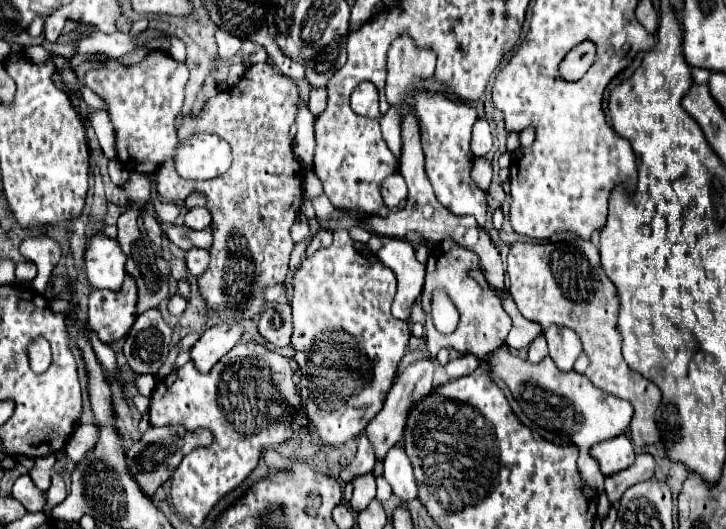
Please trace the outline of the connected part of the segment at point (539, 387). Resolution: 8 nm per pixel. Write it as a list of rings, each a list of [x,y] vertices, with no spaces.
[[[500,347],[492,359],[494,373],[508,385],[512,397],[522,407],[522,413],[530,419],[530,429],[546,435],[548,439],[560,439],[574,443],[580,451],[588,451],[590,445],[626,433],[632,419],[632,405],[620,397],[604,395],[584,375],[576,371],[560,371],[550,357],[540,363],[514,357],[508,347]]]

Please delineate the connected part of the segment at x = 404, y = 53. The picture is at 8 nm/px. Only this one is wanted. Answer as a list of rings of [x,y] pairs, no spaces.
[[[408,35],[394,39],[388,49],[388,77],[384,87],[386,99],[390,103],[400,103],[406,95],[420,91],[420,87],[432,79],[434,65],[434,51],[416,47]]]

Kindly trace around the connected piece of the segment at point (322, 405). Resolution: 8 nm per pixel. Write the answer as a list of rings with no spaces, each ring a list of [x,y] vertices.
[[[336,229],[332,245],[306,257],[294,275],[294,331],[290,345],[294,347],[294,361],[300,365],[298,391],[302,407],[310,425],[316,429],[316,441],[320,445],[344,445],[352,437],[360,435],[370,419],[382,409],[411,336],[408,323],[394,319],[390,313],[394,293],[396,277],[392,269],[384,267],[368,245],[354,241],[346,229]]]

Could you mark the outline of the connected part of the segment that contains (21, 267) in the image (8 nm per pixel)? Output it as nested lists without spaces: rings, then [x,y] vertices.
[[[30,261],[16,265],[16,279],[18,281],[32,281],[36,277],[36,265]]]

